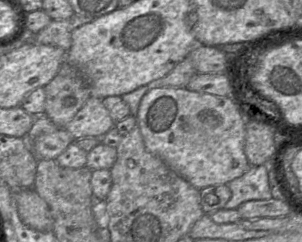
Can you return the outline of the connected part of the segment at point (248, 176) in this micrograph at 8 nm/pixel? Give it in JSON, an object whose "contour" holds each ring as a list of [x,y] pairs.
{"contour":[[[265,165],[250,166],[241,177],[232,180],[227,185],[231,190],[231,198],[224,209],[237,209],[242,203],[250,200],[272,198]]]}

